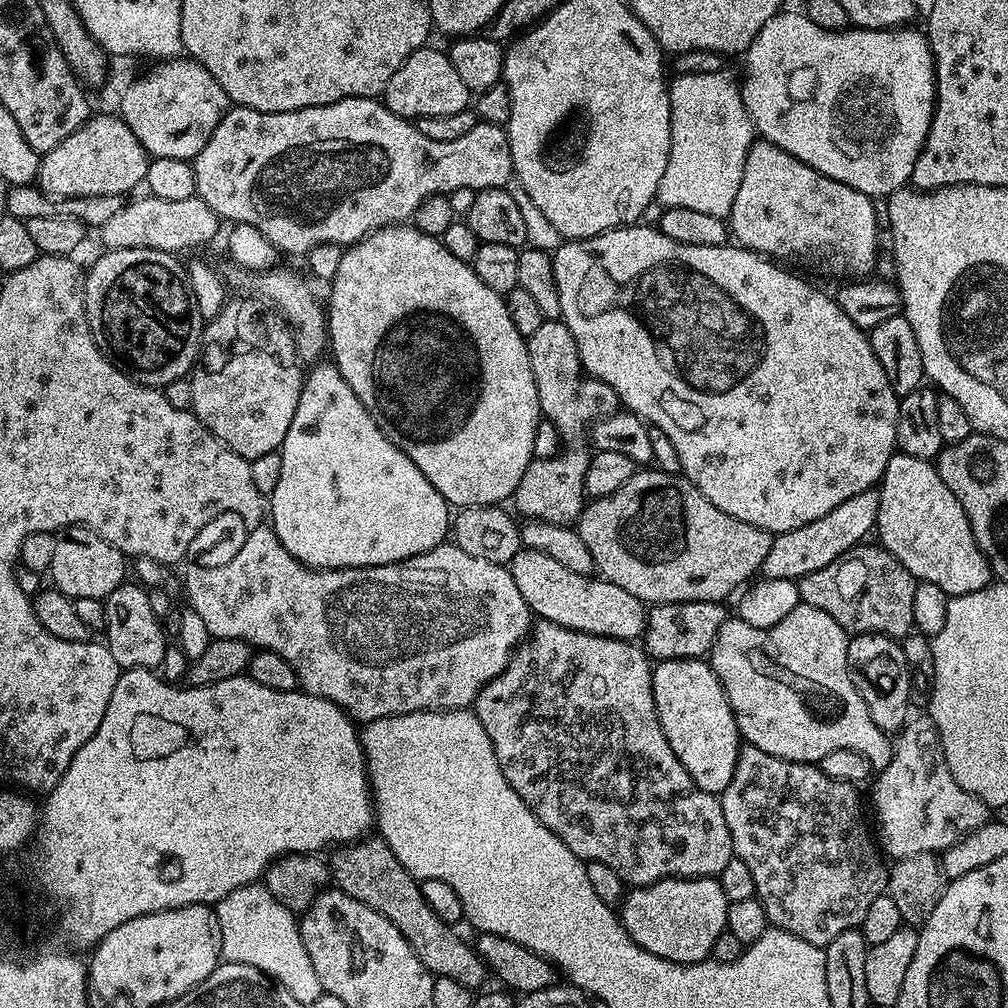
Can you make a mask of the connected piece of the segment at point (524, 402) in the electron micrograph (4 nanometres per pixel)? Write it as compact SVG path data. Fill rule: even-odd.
M408 222L381 228L345 247L337 274L330 281L330 287L332 297L329 298L328 304L326 300L326 319L330 356L331 352L333 356L331 359L342 378L346 378L346 382L354 390L354 394L358 394L365 408L372 410L377 404L381 412L379 415L384 415L398 431L405 432L404 440L402 439L404 452L414 462L414 466L422 470L430 486L434 486L440 497L457 509L496 506L504 502L500 500L506 499L507 496L509 499L515 493L522 474L526 474L526 466L534 459L534 430L541 424L542 413L534 370L530 366L528 342L510 318L507 299L486 286L469 261L450 254L443 239L423 233Z

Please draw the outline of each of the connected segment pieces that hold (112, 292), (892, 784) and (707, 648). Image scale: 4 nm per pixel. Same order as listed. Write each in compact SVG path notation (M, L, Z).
M113 248L103 254L84 276L84 313L94 342L116 367L139 384L163 386L185 379L201 355L206 323L196 305L187 267L180 265L173 253L162 250Z
M924 716L924 718L912 720L910 718L897 736L899 738L897 744L895 741L893 754L895 748L896 752L887 768L879 776L874 788L874 806L878 816L881 847L886 854L888 852L896 860L920 853L945 852L957 841L964 839L969 833L989 821L989 805L982 803L977 796L962 790L954 781L954 776L950 774L949 767L946 766L937 726L931 717Z
M690 600L687 604L653 604L647 609L644 621L643 647L649 657L662 660L694 660L704 658L711 653L714 642L718 638L720 627L724 625L725 605L711 600Z

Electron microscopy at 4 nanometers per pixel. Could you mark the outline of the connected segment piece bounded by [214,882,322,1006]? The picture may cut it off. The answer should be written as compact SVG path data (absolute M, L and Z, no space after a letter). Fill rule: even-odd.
M263 883L247 884L226 894L226 898L214 905L214 911L220 927L220 950L227 963L254 966L279 987L287 990L302 1006L311 1006L318 999L322 989L318 974L314 974L314 962L310 962L310 954L306 954L306 946L302 946L297 917L289 908L282 906L282 902L278 902L278 898L274 898L274 894L270 894L270 890Z

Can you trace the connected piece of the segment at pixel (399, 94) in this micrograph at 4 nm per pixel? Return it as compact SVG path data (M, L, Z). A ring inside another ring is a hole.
M425 46L410 54L382 93L383 103L388 105L391 112L409 122L418 121L423 116L458 114L469 107L468 99L468 87L462 78L458 78L458 70L454 70L443 51L439 52L432 46Z

